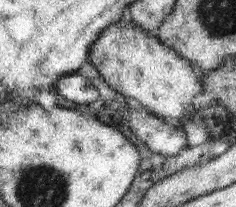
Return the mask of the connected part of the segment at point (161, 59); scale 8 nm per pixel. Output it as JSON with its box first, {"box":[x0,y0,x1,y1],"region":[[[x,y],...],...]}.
{"box":[88,22,204,126],"region":[[[117,22],[108,29],[104,29],[97,38],[90,47],[88,61],[98,71],[106,84],[122,94],[122,97],[125,97],[134,105],[146,108],[156,117],[175,126],[181,126],[182,121],[188,119],[190,114],[194,113],[192,100],[204,92],[204,84],[202,84],[201,75],[195,73],[192,69],[190,61],[176,54],[174,50],[162,44],[158,39],[155,40],[134,22]]]}

